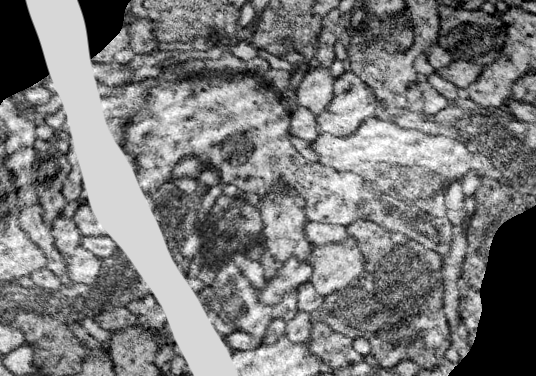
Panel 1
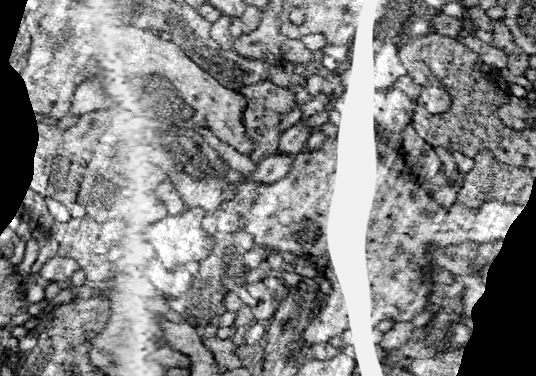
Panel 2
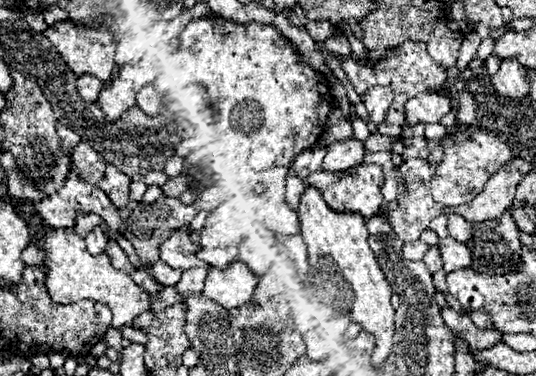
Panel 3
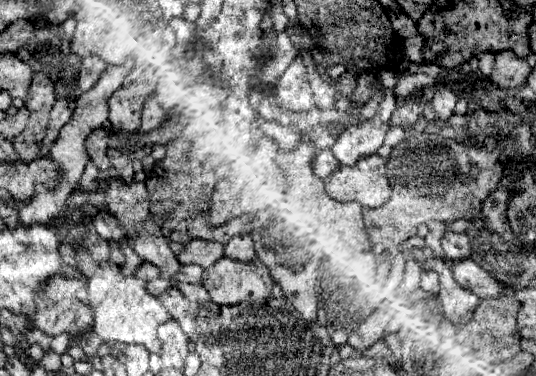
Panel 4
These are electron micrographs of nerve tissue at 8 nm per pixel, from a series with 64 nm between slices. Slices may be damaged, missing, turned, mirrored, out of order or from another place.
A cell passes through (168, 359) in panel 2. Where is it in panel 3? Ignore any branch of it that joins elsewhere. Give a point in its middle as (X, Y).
(95, 242)

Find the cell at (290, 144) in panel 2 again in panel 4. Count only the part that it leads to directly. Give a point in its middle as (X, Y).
(365, 139)

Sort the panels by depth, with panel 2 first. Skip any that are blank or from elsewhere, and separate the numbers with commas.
2, 3, 1, 4

